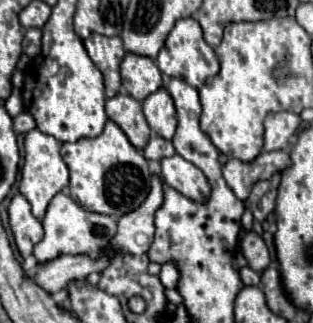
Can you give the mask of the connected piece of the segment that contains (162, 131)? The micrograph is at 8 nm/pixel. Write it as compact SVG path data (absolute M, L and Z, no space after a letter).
M158 89L150 97L146 97L144 103L142 103L142 109L144 109L144 115L146 115L146 121L148 121L150 129L156 135L170 141L176 133L178 117L176 117L174 101L166 93L166 89Z

